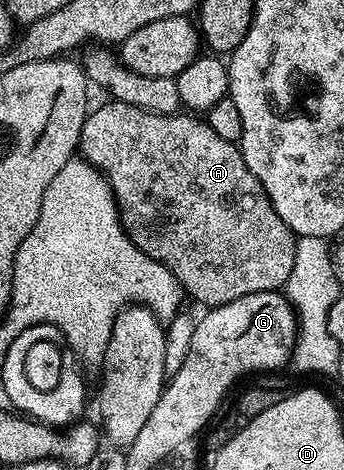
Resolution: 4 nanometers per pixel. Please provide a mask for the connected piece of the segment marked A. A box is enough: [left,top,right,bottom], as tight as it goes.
[77,100,297,308]

